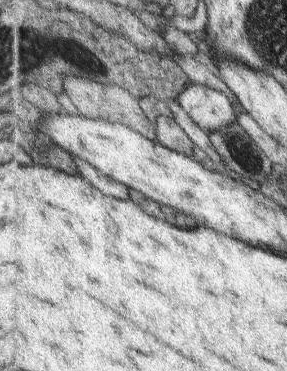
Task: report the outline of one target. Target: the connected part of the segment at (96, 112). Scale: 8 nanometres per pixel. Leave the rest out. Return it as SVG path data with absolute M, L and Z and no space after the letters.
M77 75L62 76L61 84L63 92L65 92L71 103L78 108L79 115L91 119L105 119L106 121L121 123L143 133L152 141L157 141L156 128L149 124L149 119L145 118L145 114L141 112L137 102L133 102L131 94L125 92L123 88L119 88L116 84L106 85Z

